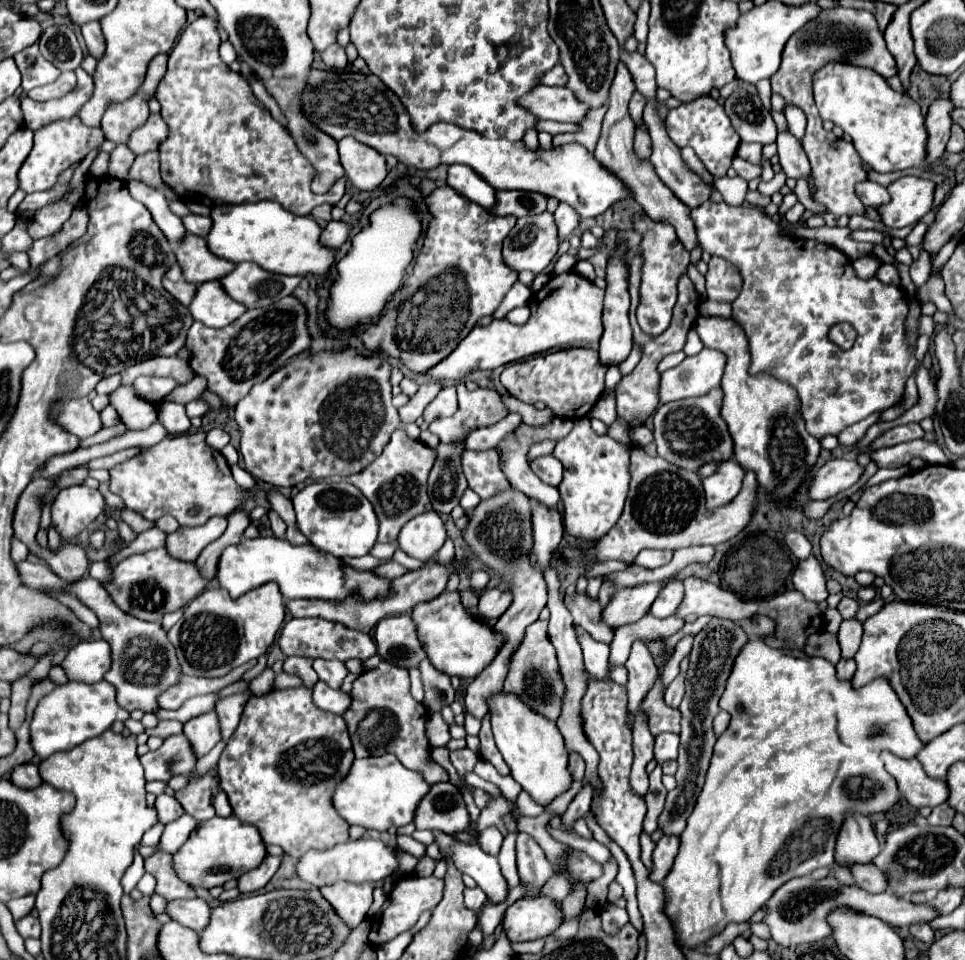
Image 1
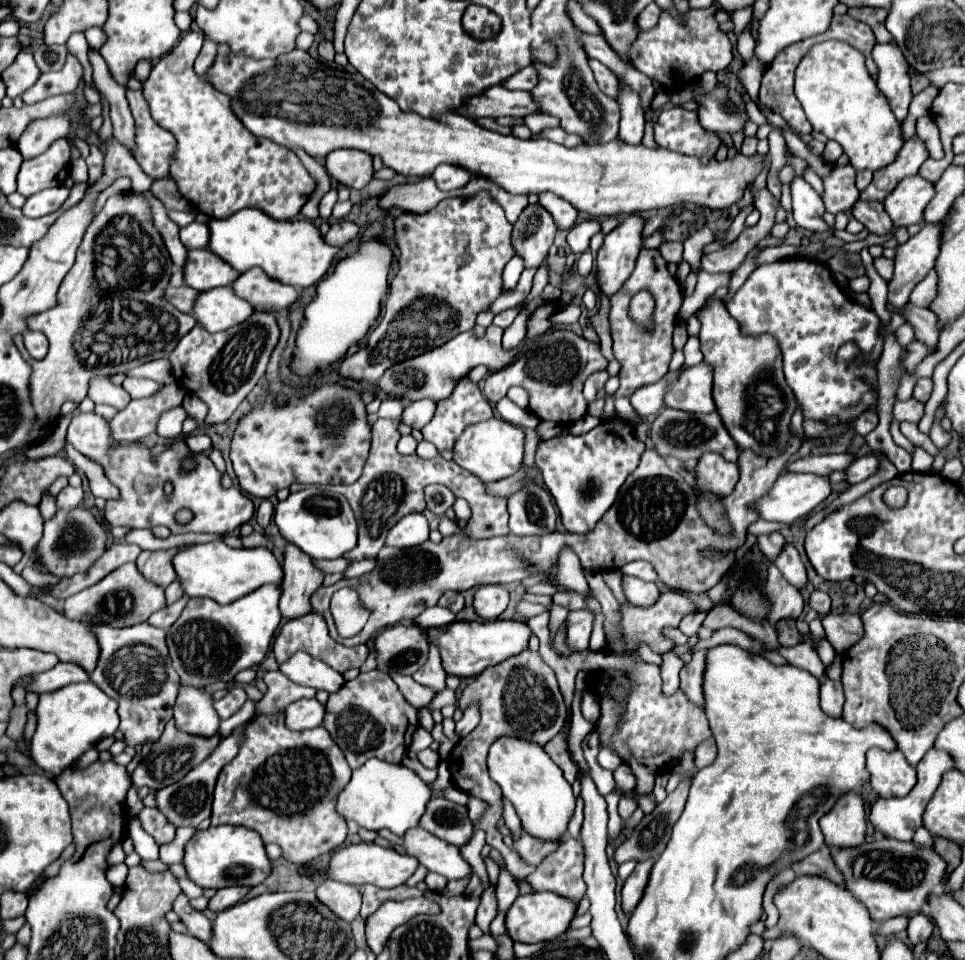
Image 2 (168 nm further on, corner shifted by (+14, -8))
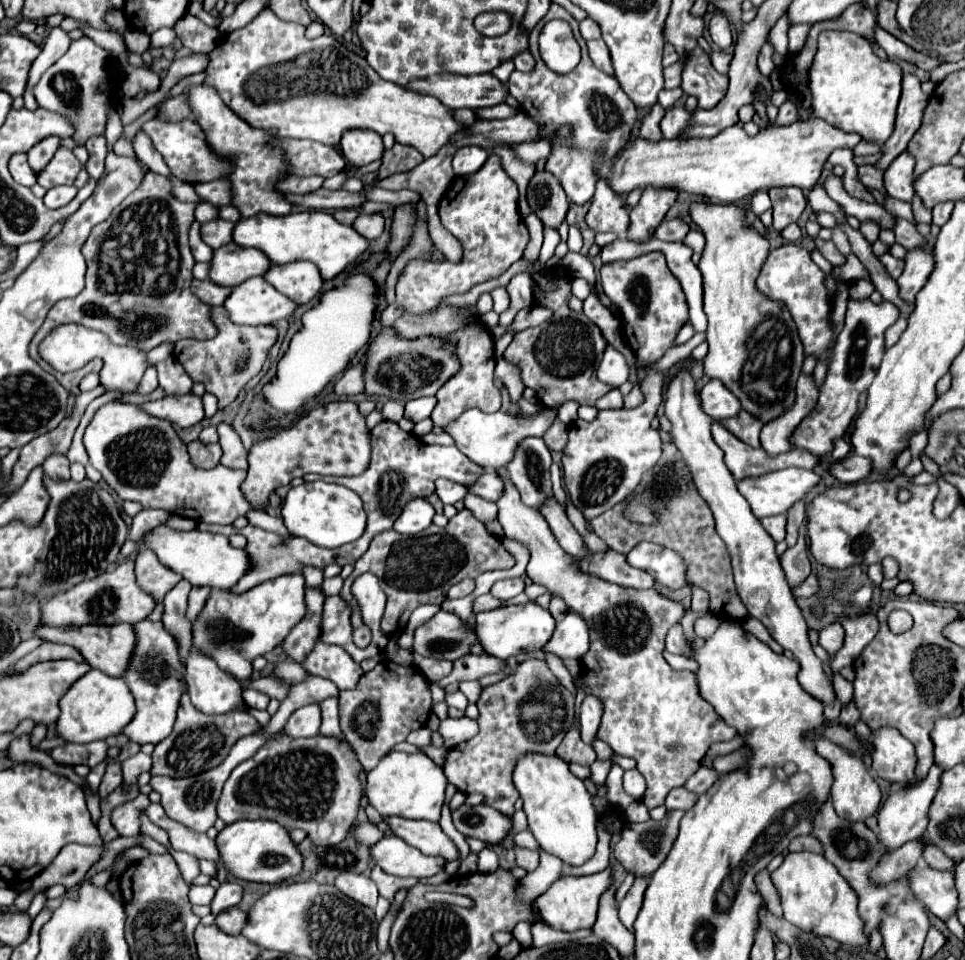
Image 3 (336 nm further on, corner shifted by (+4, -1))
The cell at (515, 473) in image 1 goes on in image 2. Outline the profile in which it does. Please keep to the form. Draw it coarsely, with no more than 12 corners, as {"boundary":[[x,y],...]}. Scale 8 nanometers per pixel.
{"boundary":[[497,416],[471,424],[453,462],[483,482],[523,462],[525,432]]}

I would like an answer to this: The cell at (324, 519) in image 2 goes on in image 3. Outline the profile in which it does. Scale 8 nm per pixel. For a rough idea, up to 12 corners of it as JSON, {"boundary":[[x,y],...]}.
{"boundary":[[291,487],[281,513],[291,535],[327,549],[365,533],[355,491]]}

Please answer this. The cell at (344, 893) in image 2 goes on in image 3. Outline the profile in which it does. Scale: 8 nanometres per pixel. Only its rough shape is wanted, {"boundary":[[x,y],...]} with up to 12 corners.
{"boundary":[[341,873],[335,887],[367,907],[379,897],[375,883],[357,873]]}

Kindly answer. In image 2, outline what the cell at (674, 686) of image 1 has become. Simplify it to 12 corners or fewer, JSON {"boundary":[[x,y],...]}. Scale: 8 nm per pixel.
{"boundary":[[673,650],[663,654],[663,690],[679,688],[679,672],[685,666]]}

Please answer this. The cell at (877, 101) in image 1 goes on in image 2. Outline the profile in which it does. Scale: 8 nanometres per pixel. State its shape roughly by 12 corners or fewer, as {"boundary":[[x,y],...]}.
{"boundary":[[815,44],[795,72],[813,130],[855,170],[893,162],[901,124],[853,46]]}

